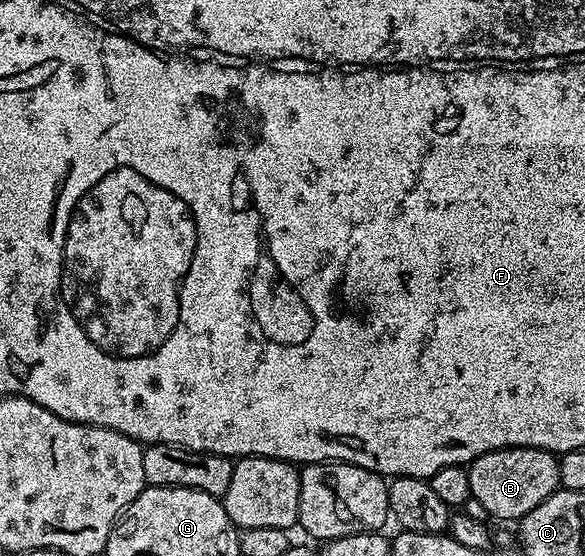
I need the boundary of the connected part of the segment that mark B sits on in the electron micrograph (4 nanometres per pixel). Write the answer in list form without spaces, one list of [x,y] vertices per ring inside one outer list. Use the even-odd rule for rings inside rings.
[[[496,449],[484,453],[467,466],[471,497],[479,499],[479,503],[487,507],[490,518],[498,517],[501,523],[520,522],[522,517],[535,511],[543,499],[557,492],[561,483],[560,466],[560,460],[554,454],[542,449]]]

